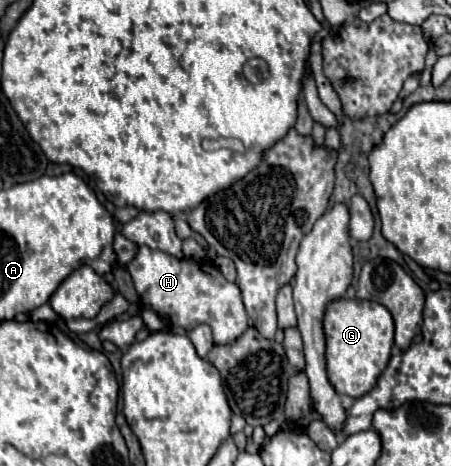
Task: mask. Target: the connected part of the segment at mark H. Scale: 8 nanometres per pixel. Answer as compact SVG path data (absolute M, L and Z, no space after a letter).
M143 245L127 269L141 299L151 305L157 315L169 317L175 325L185 327L187 331L199 323L207 323L213 329L215 343L225 345L249 327L249 317L241 301L241 289L237 283L227 281L215 265L205 265L193 259L175 259L163 251Z

